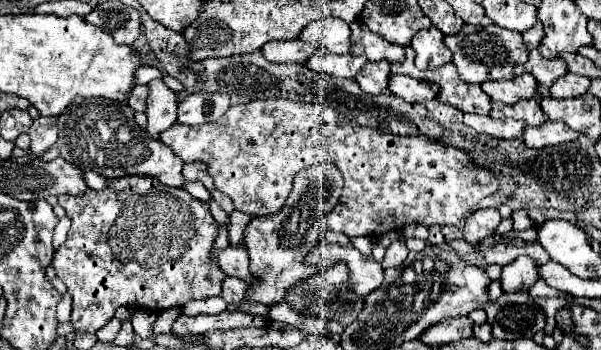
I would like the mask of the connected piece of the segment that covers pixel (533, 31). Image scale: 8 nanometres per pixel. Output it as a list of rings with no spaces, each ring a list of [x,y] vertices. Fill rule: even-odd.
[[[537,21],[531,29],[523,31],[521,35],[523,35],[523,43],[527,45],[527,49],[537,49],[537,47],[539,47],[539,41],[541,41],[541,39],[543,39],[543,35],[545,35],[541,21]]]

